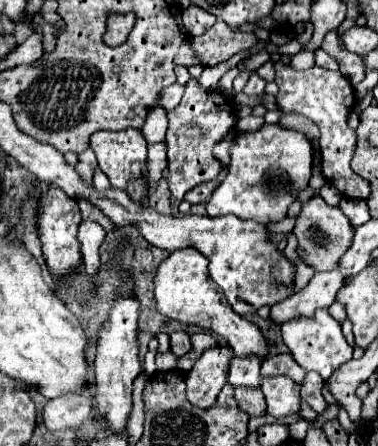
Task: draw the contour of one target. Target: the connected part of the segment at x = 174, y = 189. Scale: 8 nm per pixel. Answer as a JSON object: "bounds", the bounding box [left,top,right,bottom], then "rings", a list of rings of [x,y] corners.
{"bounds":[167,79,235,201],"rings":[[[191,79],[185,87],[185,95],[181,103],[169,111],[169,129],[167,129],[167,183],[171,189],[171,195],[177,201],[183,201],[183,195],[193,189],[195,185],[203,181],[211,181],[219,175],[221,163],[213,157],[213,145],[221,141],[223,135],[227,135],[235,123],[235,109],[229,103],[231,99],[227,95],[221,95],[217,91],[203,91],[195,79]]]}

